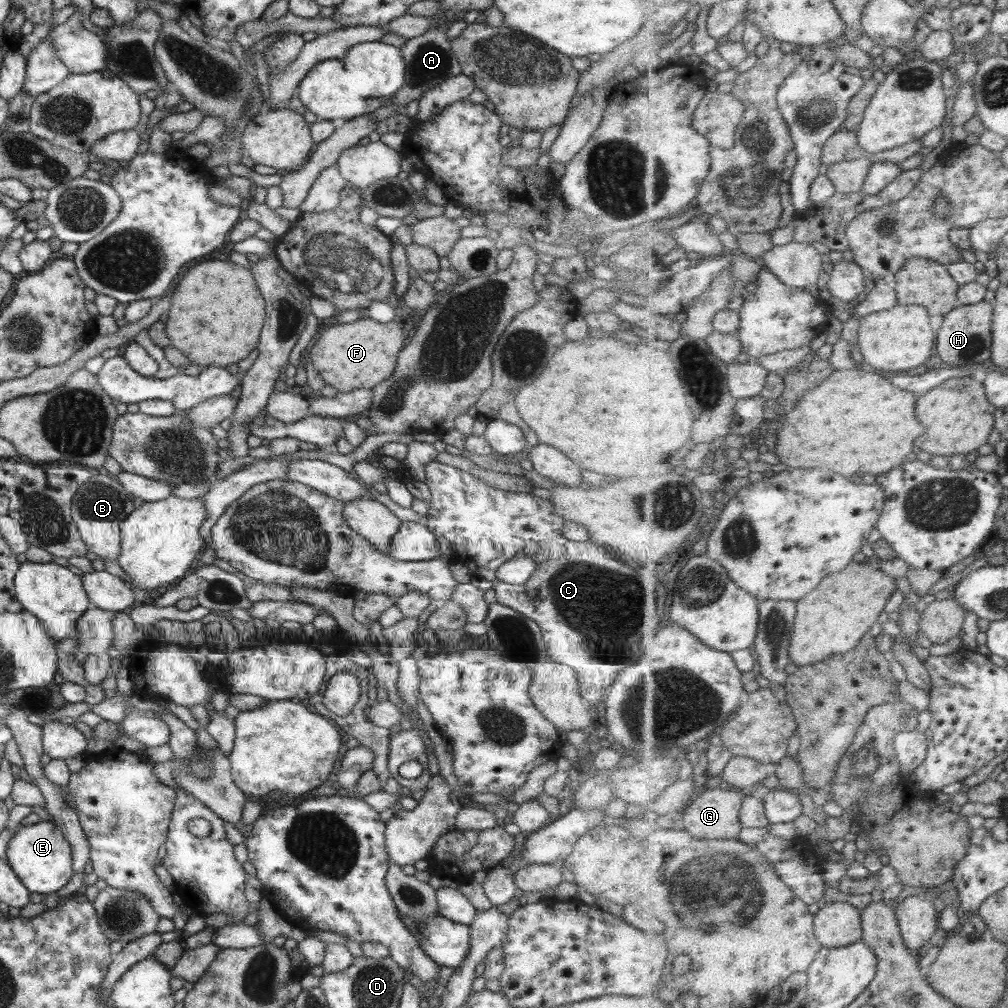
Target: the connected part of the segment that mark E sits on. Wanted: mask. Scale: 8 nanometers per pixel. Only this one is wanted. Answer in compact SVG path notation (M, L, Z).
M40 821L19 828L7 844L7 865L29 892L51 894L63 888L73 874L72 858L68 842L49 821Z

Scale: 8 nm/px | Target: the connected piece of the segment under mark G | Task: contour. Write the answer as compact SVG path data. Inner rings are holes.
M707 789L698 794L695 800L686 808L676 820L679 826L685 826L687 832L691 832L696 838L703 840L735 840L742 833L740 811L744 798L737 789Z

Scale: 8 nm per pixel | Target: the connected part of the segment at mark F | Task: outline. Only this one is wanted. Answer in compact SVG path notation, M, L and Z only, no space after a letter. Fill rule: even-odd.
M366 316L351 323L331 326L317 337L319 339L307 354L324 385L334 388L337 393L370 390L375 384L389 378L405 342L402 328L394 321L379 324Z

